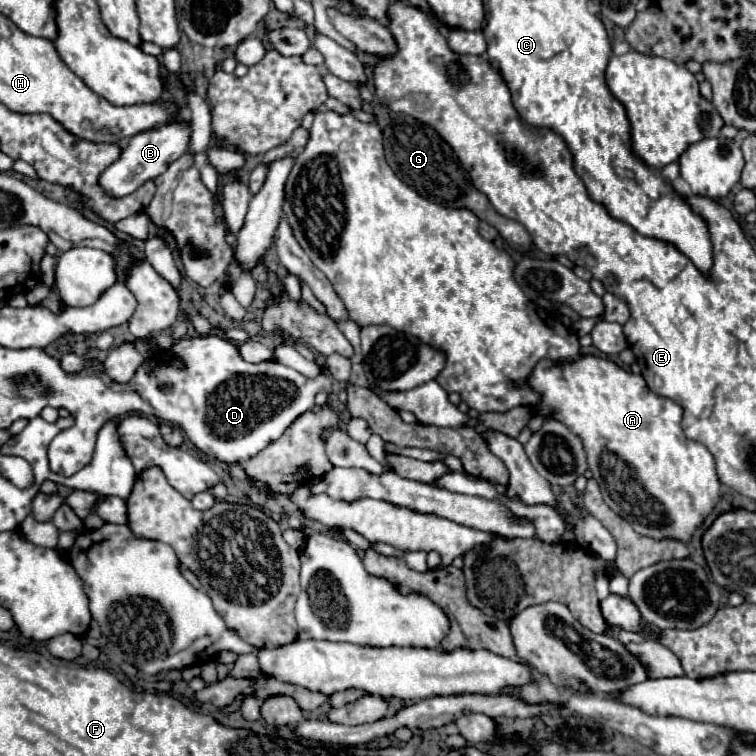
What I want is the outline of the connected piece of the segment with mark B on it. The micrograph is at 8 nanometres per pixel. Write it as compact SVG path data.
M188 120L168 122L160 128L152 128L152 130L144 130L140 134L136 134L128 142L128 146L122 150L120 158L110 168L104 170L104 174L100 176L100 186L116 198L132 194L146 180L152 180L152 178L160 176L176 158L180 158L186 152L188 142L190 142L190 134L192 134L192 130L190 130Z

